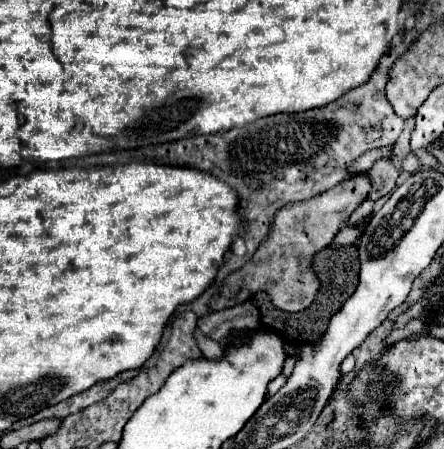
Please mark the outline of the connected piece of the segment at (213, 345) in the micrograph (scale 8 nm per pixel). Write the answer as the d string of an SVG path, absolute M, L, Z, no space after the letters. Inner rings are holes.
M198 328L194 330L196 334L194 334L194 340L198 342L198 346L200 346L200 350L202 350L202 354L206 356L206 358L220 358L222 356L222 344L218 344L216 340L210 340L210 338L206 338Z

